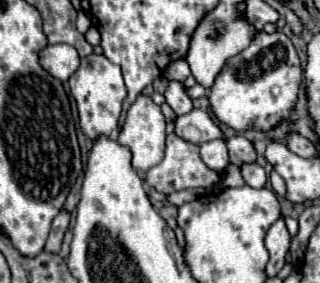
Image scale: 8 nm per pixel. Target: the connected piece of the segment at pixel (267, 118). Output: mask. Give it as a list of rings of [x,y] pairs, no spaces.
[[[257,31],[247,49],[227,59],[209,89],[209,103],[219,123],[235,131],[271,131],[283,121],[289,123],[303,83],[303,69],[297,51],[283,31]]]

